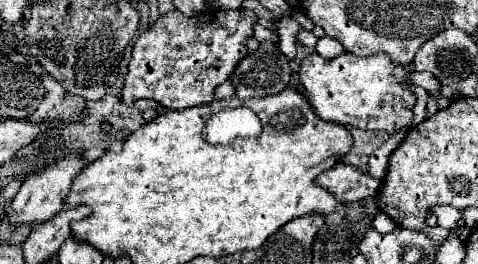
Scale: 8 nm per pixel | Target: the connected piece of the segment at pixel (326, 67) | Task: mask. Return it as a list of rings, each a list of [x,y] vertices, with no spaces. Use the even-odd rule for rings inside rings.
[[[346,52],[332,60],[318,54],[306,56],[300,66],[296,88],[308,98],[314,112],[326,122],[362,130],[386,130],[392,134],[402,130],[412,120],[416,94],[410,90],[410,84],[410,70],[394,64],[386,54],[360,58]]]

